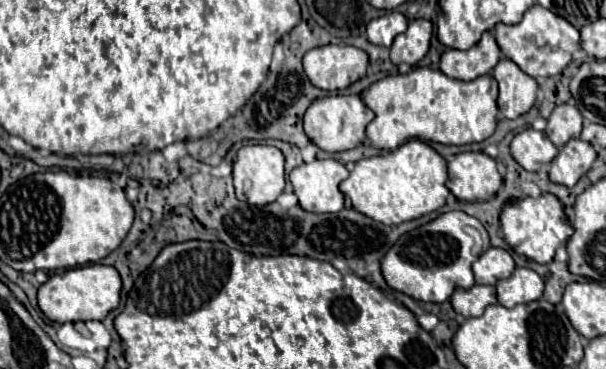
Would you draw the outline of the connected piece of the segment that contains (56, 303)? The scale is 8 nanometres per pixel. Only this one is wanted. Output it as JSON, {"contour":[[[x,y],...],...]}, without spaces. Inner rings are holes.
{"contour":[[[90,264],[82,268],[70,268],[60,274],[52,274],[46,284],[38,290],[38,306],[40,310],[58,324],[76,322],[76,320],[104,320],[108,312],[112,312],[120,302],[122,280],[118,270],[104,264]]]}

